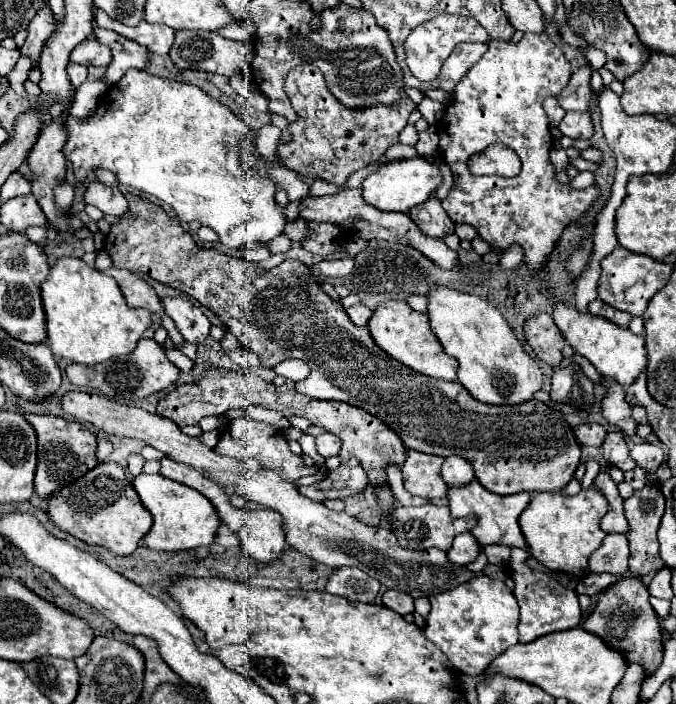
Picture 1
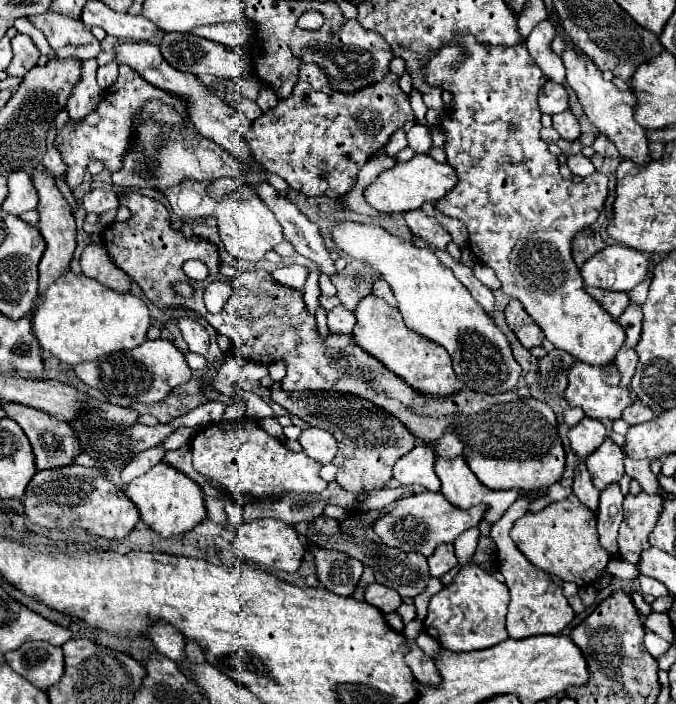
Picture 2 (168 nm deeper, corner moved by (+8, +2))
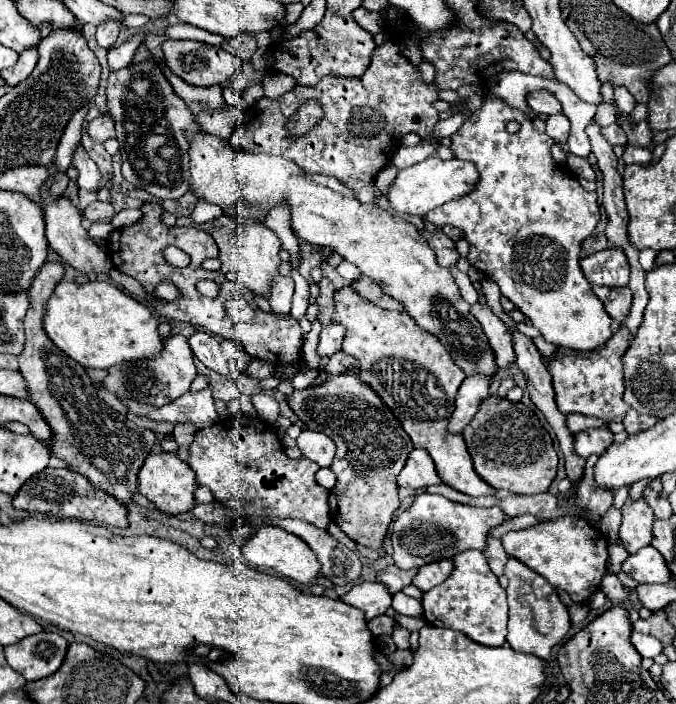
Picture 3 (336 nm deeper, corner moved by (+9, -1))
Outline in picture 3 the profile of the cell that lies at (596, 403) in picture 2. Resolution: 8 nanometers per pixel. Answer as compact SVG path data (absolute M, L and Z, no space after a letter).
M615 332L609 344L601 352L571 352L569 348L557 350L557 360L547 362L547 368L553 376L557 408L563 414L583 414L609 422L621 422L627 410L631 408L623 400L625 382L623 382L623 354L629 346L629 332Z

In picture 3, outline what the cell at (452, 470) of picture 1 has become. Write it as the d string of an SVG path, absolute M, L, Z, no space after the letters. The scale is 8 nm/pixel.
M467 376L467 380L459 386L455 410L451 414L447 430L451 434L461 434L463 428L469 424L473 414L477 412L477 406L483 398L489 396L489 378L485 376Z

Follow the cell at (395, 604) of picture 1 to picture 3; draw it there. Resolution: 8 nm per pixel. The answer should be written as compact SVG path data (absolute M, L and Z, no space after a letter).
M361 582L353 586L341 600L349 606L363 610L367 620L385 614L391 606L391 594L385 588L385 584L379 582Z

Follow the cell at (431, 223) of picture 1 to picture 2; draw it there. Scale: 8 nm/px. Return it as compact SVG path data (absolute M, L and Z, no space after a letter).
M422 209L410 211L404 217L406 217L406 223L408 223L412 235L418 237L418 239L422 239L422 241L426 241L426 243L430 243L434 249L444 251L446 245L452 241L450 233L434 217L424 215Z

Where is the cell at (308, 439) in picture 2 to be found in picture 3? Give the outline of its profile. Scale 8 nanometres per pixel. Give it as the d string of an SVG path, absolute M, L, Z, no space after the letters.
M303 430L297 438L297 446L305 458L317 462L319 466L331 466L335 456L335 442L329 436L313 430Z

